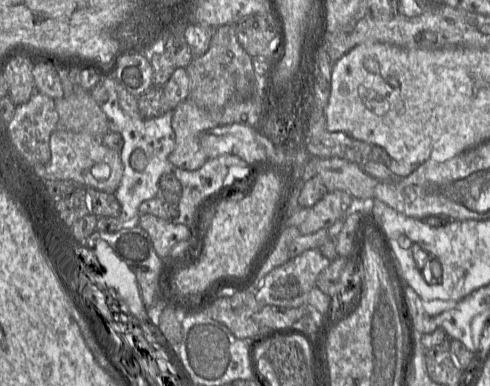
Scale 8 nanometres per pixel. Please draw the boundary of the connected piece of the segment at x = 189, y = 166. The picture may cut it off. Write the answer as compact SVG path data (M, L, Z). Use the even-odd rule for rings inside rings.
M187 99L172 111L171 126L175 146L168 156L169 162L181 169L194 171L201 168L207 156L200 145L200 136L205 131L218 127L213 116Z

